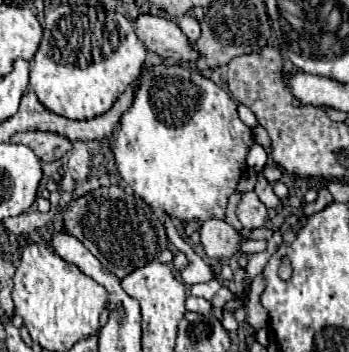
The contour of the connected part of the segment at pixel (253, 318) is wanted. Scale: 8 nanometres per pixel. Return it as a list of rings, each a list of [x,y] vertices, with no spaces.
[[[257,275],[251,283],[251,289],[249,289],[249,297],[247,297],[247,303],[235,311],[235,319],[239,323],[249,323],[255,331],[259,331],[261,327],[267,325],[267,311],[261,307],[259,303],[259,295],[265,287],[265,279],[263,275]]]

